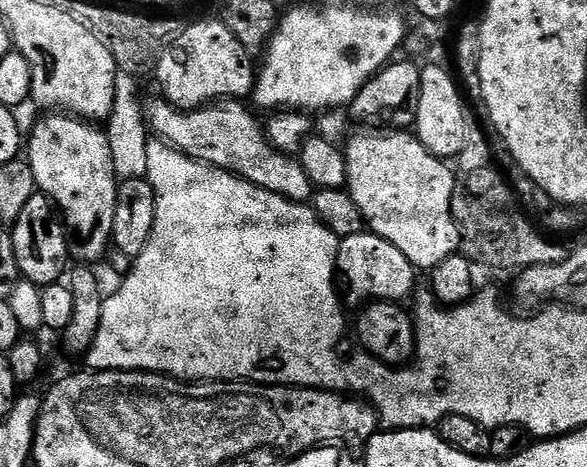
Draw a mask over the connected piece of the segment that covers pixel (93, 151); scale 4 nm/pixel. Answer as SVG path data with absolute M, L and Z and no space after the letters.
M69 113L46 115L38 119L27 139L27 162L34 173L36 190L42 195L48 195L52 206L59 212L63 220L65 238L69 241L70 256L78 264L97 265L100 259L102 262L106 258L113 241L119 178L112 161L111 145L108 144L106 132L92 122Z

